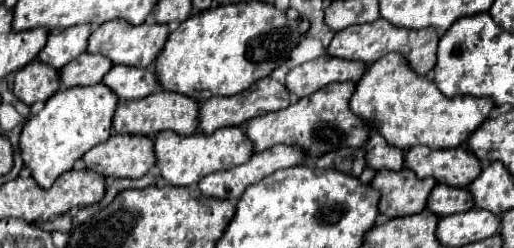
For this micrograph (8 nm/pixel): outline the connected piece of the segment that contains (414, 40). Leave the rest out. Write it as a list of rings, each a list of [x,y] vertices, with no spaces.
[[[379,18],[375,22],[369,24],[357,24],[357,26],[349,26],[345,30],[339,30],[335,34],[335,38],[331,40],[327,52],[331,56],[343,58],[343,60],[363,60],[363,62],[375,62],[381,56],[389,54],[389,52],[399,52],[403,54],[409,64],[413,66],[413,70],[417,74],[429,74],[435,66],[435,56],[437,56],[437,42],[439,42],[439,34],[435,28],[421,28],[421,30],[405,30],[405,28],[397,28],[393,24],[389,24],[387,20]]]

